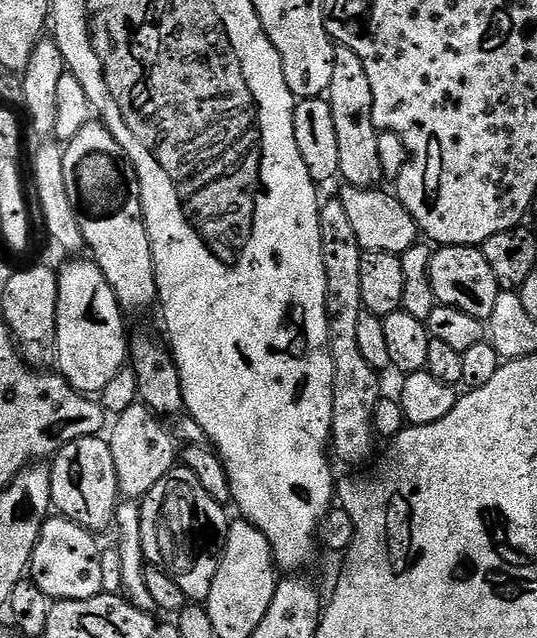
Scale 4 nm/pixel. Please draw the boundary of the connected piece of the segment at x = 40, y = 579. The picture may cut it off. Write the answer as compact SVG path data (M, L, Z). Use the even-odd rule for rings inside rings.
M51 517L43 524L29 568L29 578L53 601L85 601L104 594L101 583L101 545L92 532L64 517Z

